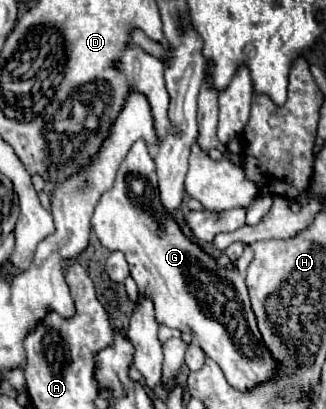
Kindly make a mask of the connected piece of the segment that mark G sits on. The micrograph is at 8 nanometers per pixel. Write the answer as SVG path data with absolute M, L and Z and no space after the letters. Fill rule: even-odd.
M135 141L129 149L127 157L121 161L115 185L105 191L93 213L93 229L99 241L109 251L123 251L131 277L135 279L139 293L147 295L155 303L155 319L161 325L175 327L179 331L191 333L195 343L211 357L223 371L227 383L239 391L251 391L255 385L267 383L279 375L279 361L271 357L267 345L263 345L263 337L257 329L257 321L249 303L249 293L245 287L245 279L237 269L219 267L213 257L203 253L197 245L193 245L173 221L173 217L161 207L159 191L157 191L157 175L155 163L149 157L145 141Z

